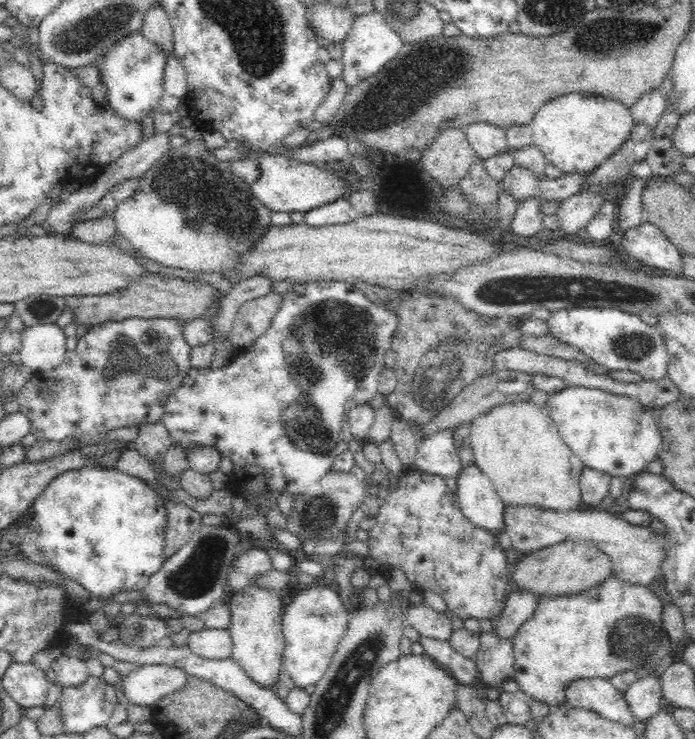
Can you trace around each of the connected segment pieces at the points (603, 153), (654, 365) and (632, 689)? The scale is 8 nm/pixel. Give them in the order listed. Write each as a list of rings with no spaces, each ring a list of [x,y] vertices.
[[[572,92],[546,102],[534,114],[529,127],[533,144],[543,153],[547,164],[564,173],[592,172],[622,146],[634,126],[630,107],[598,95]]]
[[[581,306],[553,310],[545,323],[549,334],[560,343],[580,351],[606,370],[630,370],[646,382],[667,376],[669,357],[664,336],[657,325],[647,324],[640,315],[610,307]]]
[[[654,672],[644,676],[632,683],[623,694],[633,717],[646,722],[662,709],[661,676],[654,675]]]

